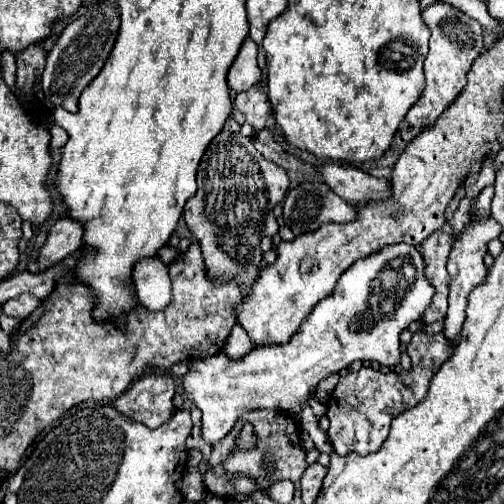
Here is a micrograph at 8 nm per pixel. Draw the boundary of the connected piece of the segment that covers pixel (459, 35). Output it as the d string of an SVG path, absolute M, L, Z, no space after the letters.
M432 4L426 10L422 10L422 18L432 32L430 52L424 60L426 86L424 86L418 102L406 114L406 122L410 126L418 126L418 128L432 126L436 122L436 116L442 114L454 102L454 98L460 94L460 90L466 84L466 72L470 70L470 66L478 58L478 54L484 50L480 24L474 18L464 16L460 10L456 10L448 4Z

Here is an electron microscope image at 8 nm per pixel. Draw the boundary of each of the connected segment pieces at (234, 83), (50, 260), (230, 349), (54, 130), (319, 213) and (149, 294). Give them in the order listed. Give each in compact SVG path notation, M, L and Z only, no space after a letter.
M246 38L228 72L228 86L234 92L248 90L260 82L262 74L256 64L256 56L258 56L258 46L250 38Z
M62 216L50 230L46 244L40 250L38 262L32 260L28 264L30 272L38 272L44 268L50 268L52 264L64 260L72 252L76 252L84 244L84 224L76 222L70 216Z
M236 324L226 340L224 352L228 352L228 356L236 358L236 356L244 356L244 352L250 352L254 348L254 344L248 340L248 334L244 330L240 330L240 326Z
M56 124L50 129L50 134L50 147L53 149L63 147L69 137L67 132Z
M302 182L302 184L292 186L292 190L288 190L288 196L282 202L282 208L284 208L286 226L296 236L314 232L326 222L352 222L358 216L358 208L344 202L340 196L336 196L336 192L332 192L328 184L314 184L314 182Z
M142 258L132 270L138 300L148 310L162 310L170 302L170 276L168 268L156 258Z

